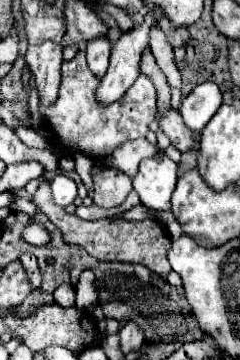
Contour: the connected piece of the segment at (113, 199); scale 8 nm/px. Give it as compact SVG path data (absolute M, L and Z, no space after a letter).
M103 167L101 173L93 177L95 185L95 205L99 207L115 207L125 201L129 191L133 189L131 177L115 167Z

